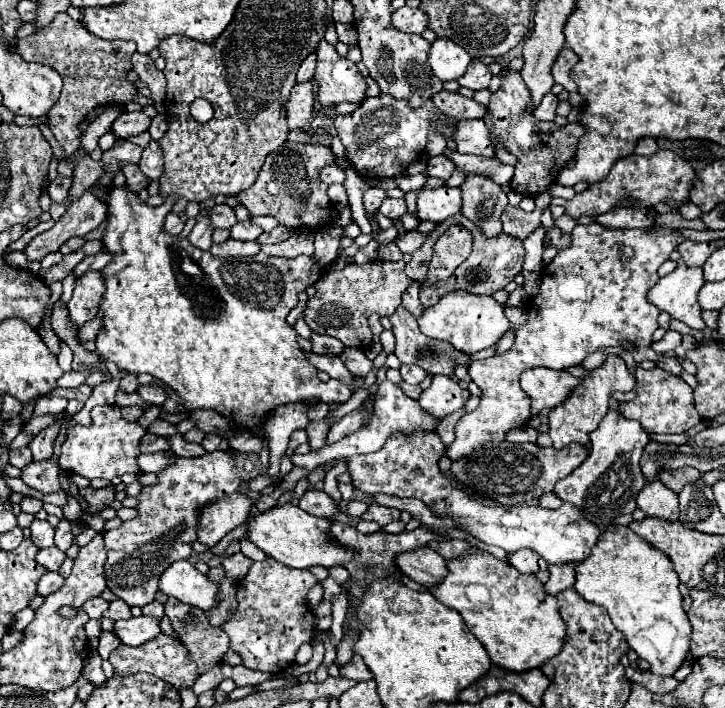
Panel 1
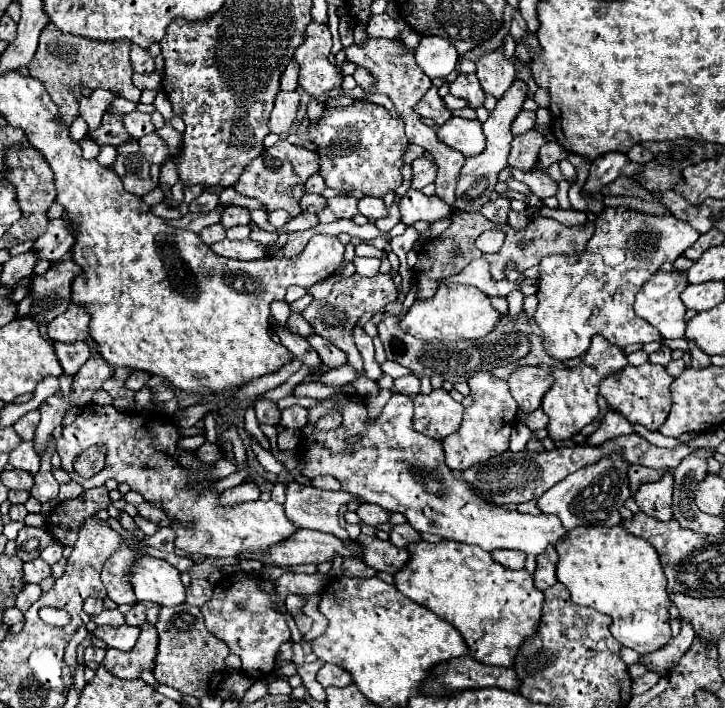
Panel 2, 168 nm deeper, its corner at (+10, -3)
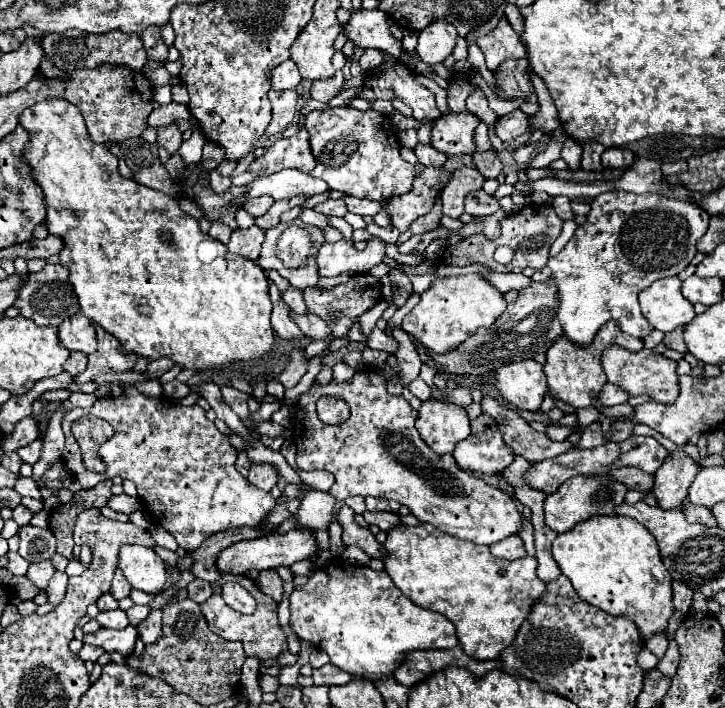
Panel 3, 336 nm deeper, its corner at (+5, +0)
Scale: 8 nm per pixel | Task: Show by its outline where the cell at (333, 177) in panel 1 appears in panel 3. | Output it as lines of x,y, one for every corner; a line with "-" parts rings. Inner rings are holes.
282,170
270,176
262,176
248,184
248,198
258,198
264,194
270,194
274,200
290,200
294,196
312,198
316,194
324,194
328,190
328,184
324,180
318,180
306,172
298,170

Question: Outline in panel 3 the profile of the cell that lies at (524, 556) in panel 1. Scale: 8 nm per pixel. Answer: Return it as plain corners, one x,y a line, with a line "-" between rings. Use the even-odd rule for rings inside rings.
510,536
506,540
500,540
498,544
492,544
490,552
492,552
492,556
504,558
504,560
518,560
518,558
526,556
524,542
520,536

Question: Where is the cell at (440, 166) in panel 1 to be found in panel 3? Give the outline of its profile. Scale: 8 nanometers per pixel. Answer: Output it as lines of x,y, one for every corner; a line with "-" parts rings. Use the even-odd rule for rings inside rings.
416,144
414,154
416,154
420,164
424,164
424,166
438,166
438,168
444,166
444,162
448,158
444,152
438,152
436,148
432,148
428,144

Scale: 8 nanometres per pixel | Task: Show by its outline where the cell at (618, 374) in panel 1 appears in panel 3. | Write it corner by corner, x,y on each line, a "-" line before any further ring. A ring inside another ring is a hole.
614,320
606,322
596,338
588,344
588,346
574,346
570,344
570,340
566,340
566,336
560,336
546,352
546,364
544,364
544,374
548,378
548,386
552,392
556,392
556,396
564,402
568,402
570,406
574,408
588,408
592,406
592,400
600,394
600,386
606,384
606,374
602,370
602,364
600,364
600,356
602,352
612,346
612,344
618,344
622,348
628,348
632,352
638,352
644,348
642,340
640,338
634,338
630,334
624,334
622,330
618,330
618,324
614,324

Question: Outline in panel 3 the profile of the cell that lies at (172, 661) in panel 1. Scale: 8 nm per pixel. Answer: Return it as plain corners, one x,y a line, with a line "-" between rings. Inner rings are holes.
152,610
148,618
138,624
138,634
144,640
144,644
154,644
160,638
162,630
162,610

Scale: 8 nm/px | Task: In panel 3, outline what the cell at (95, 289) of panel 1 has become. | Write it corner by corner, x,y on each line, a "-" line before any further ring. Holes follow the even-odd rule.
74,314
70,320
64,320
58,326
58,340
64,348
80,350
84,354
96,352
96,336
92,322
84,314

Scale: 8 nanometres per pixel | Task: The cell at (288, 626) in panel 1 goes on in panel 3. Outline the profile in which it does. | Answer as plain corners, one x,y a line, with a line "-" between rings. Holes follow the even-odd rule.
224,574
220,576
218,582
212,584
212,590
214,594
210,596
210,600
202,602
200,604
200,610
208,622
208,628
214,630
220,638
224,640
238,640
244,644
244,652
246,656
258,656
260,660
270,660
270,658
278,658
278,654
282,650
288,648
288,642
286,642
286,634
282,632
280,624
278,624
278,616
276,616
276,604
272,600
272,596
266,596
258,590
258,586
254,584
254,580
250,580
248,576
232,576
232,574
-
224,582
238,582
242,584
244,588
248,588
248,592
256,598
256,612
252,616
246,616
246,614
238,614
236,610
232,610
220,596
220,588

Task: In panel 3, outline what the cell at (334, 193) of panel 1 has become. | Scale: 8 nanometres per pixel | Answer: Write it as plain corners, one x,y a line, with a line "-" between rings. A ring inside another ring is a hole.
292,200
274,202
274,206
272,206
264,216
258,216
258,218
256,218
256,224
258,224
260,228
268,230
268,228
276,226
276,222
280,222
280,214
282,214
282,212
286,212
286,210
290,210
290,208
294,208

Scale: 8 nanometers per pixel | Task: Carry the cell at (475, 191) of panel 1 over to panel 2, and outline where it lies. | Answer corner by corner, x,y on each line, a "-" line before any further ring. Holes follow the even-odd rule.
515,79
513,85
509,87
509,91
505,91
505,95
497,101
495,109
489,113
487,121
483,123
483,133
487,137
487,147
485,147
483,153
465,159
465,165
461,167
461,175
457,179
457,203
455,203
457,211
479,211
481,205
491,201
491,193
497,185
497,175
507,165
507,155
509,155
511,141
513,141
511,123
517,117
517,113
523,109
527,93
529,93
527,83
521,81
521,79

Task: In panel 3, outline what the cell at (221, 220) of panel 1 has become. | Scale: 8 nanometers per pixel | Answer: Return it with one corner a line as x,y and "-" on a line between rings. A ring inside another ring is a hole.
260,196
258,200
248,200
244,204
244,210
250,212
252,216
262,216
262,214
266,214
270,210
272,204
274,204
274,198
272,196

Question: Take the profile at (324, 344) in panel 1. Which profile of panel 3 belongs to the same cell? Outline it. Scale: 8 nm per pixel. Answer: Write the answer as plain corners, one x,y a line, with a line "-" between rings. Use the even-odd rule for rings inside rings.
288,284
288,288
282,292
282,300
294,310
294,312
308,312
302,300
302,290
298,290
296,286

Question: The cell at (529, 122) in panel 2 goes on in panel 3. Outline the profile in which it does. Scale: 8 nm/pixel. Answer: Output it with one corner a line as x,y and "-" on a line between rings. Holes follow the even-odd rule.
514,110
512,114
498,118
494,132
502,142
506,142
506,140
512,140
516,136
530,132
530,128
526,124
528,124
528,116
522,110

